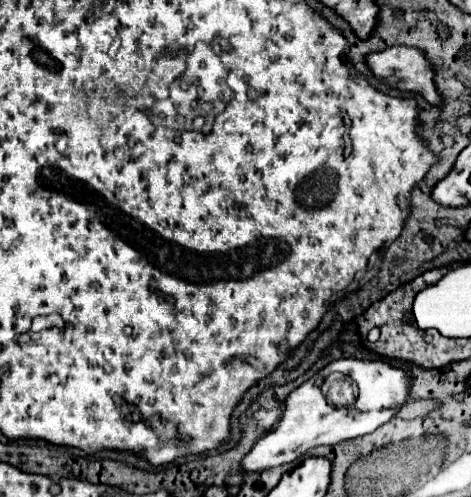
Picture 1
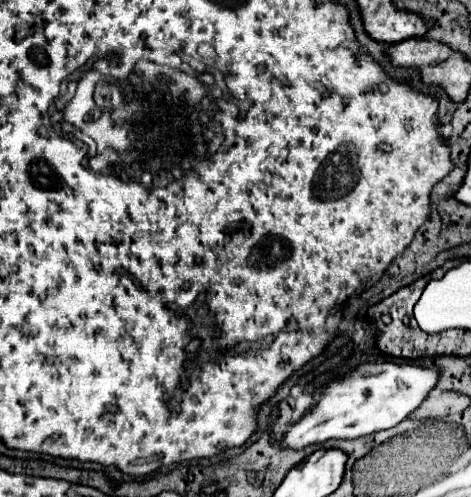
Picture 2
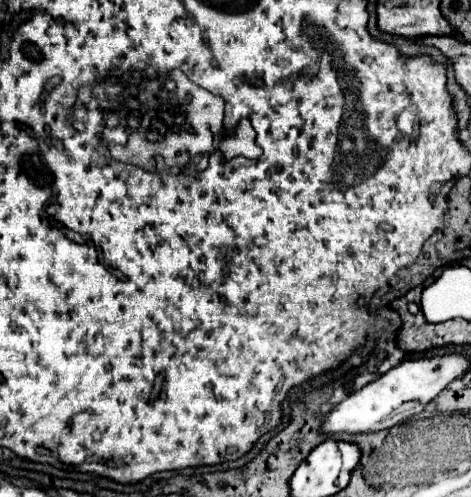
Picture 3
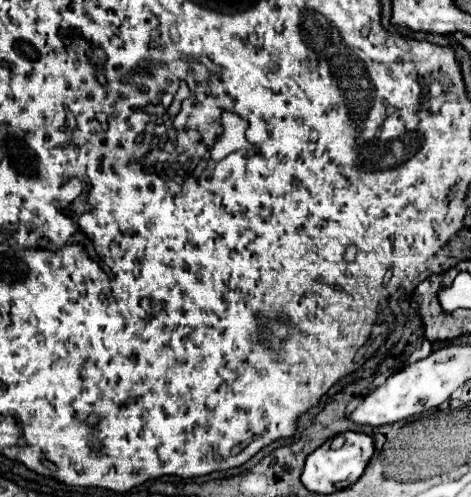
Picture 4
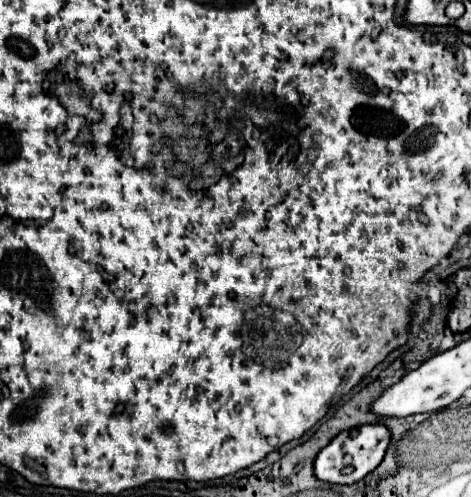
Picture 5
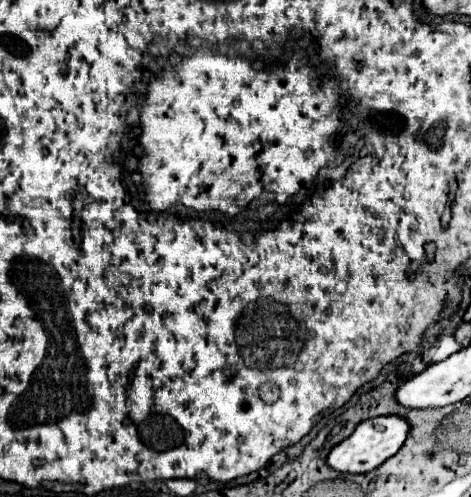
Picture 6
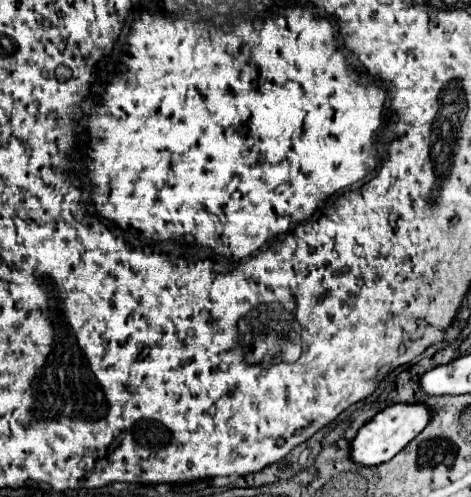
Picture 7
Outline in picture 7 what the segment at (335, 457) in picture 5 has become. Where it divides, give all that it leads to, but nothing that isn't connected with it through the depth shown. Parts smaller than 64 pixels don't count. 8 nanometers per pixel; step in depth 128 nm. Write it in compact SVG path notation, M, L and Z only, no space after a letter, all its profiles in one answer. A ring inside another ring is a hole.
M396 404L378 412L370 422L366 422L350 444L350 460L360 466L378 466L392 460L410 440L414 440L430 420L430 410L426 406Z

